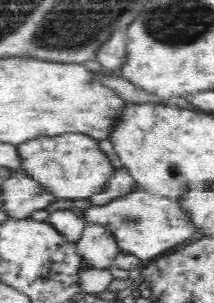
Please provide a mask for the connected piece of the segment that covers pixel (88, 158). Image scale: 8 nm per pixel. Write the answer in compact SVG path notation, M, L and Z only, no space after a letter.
M83 131L64 132L52 137L37 137L36 139L19 143L19 151L23 155L22 169L34 179L47 186L57 198L89 199L105 190L107 182L117 172L107 152L101 148L101 139Z

